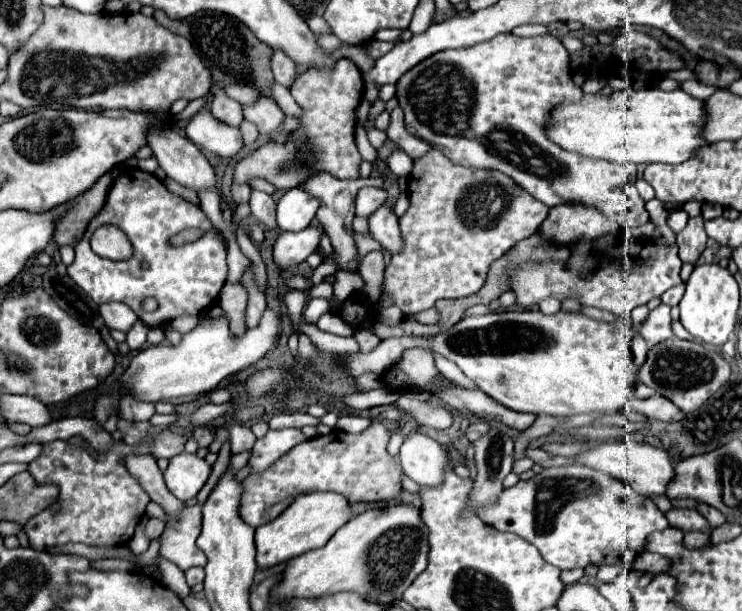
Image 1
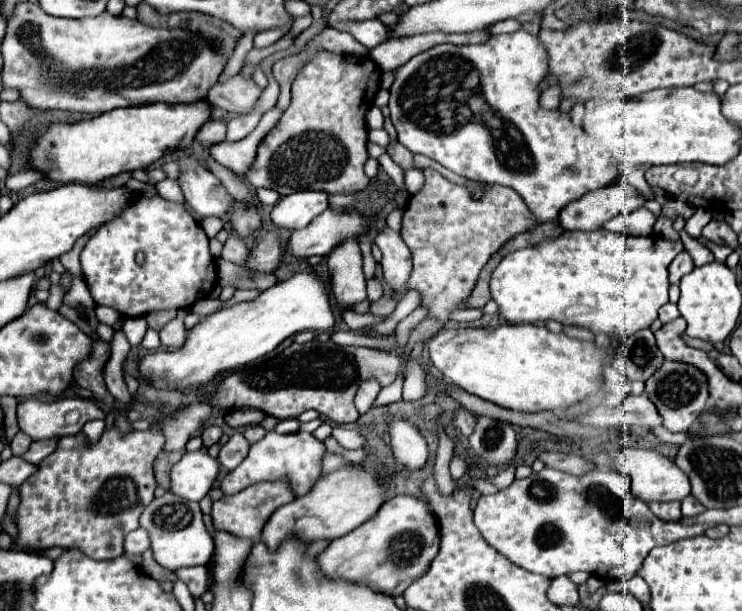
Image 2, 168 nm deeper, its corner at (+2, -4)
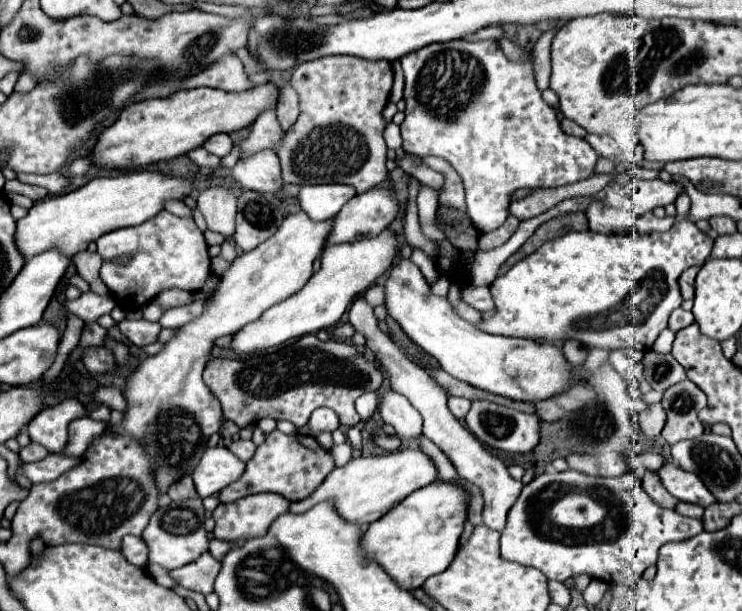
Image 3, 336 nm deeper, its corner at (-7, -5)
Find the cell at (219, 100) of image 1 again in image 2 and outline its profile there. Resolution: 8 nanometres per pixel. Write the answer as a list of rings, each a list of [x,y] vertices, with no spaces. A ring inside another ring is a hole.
[[[210,119],[198,133],[196,133],[196,141],[204,147],[208,145],[216,145],[216,141],[224,141],[226,139],[226,121],[222,119]]]

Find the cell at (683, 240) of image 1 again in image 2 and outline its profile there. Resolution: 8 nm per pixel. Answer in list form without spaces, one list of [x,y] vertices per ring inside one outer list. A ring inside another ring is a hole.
[[[682,251],[682,253],[670,263],[670,267],[668,267],[668,271],[670,271],[670,283],[678,285],[680,279],[682,279],[686,273],[690,273],[692,269],[694,269],[694,263],[692,263],[690,255],[688,255],[686,251]]]

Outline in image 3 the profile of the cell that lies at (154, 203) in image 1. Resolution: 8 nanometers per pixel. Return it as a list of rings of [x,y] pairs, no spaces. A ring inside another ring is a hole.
[[[167,210],[149,218],[147,222],[131,228],[119,228],[107,232],[97,240],[97,252],[103,256],[101,280],[115,296],[123,310],[141,310],[147,302],[155,300],[157,294],[179,288],[187,292],[199,292],[211,274],[211,256],[203,232],[197,228],[193,218],[179,218]],[[131,254],[127,264],[115,264],[113,260]]]

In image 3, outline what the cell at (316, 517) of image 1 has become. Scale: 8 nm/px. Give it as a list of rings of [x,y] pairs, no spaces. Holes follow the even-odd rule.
[[[419,448],[397,450],[385,456],[357,456],[349,464],[335,468],[323,484],[305,500],[293,502],[291,512],[305,512],[319,502],[333,502],[337,514],[357,526],[367,526],[385,516],[395,504],[403,502],[411,492],[431,484],[437,476],[433,460]]]

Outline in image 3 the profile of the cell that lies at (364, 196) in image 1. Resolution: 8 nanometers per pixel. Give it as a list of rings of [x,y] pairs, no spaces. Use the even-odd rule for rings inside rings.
[[[379,284],[372,285],[370,288],[367,289],[364,296],[368,304],[371,304],[371,306],[375,308],[376,306],[384,303],[384,286]]]

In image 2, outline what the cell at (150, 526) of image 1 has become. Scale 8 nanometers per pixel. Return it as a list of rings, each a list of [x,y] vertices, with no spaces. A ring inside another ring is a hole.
[[[136,529],[126,535],[124,539],[124,553],[126,555],[142,555],[150,547],[148,533],[144,529]]]

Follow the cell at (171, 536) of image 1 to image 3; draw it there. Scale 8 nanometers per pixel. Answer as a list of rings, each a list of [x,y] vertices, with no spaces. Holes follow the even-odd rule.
[[[199,496],[185,502],[171,502],[167,508],[159,508],[141,534],[149,546],[149,560],[167,570],[175,570],[179,566],[185,566],[187,562],[195,562],[201,554],[209,550],[209,538],[207,530],[203,528],[203,522],[205,508]]]

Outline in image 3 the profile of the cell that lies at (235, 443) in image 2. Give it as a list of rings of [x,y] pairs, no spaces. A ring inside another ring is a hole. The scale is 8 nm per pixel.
[[[235,440],[235,442],[231,442],[231,446],[229,446],[229,450],[241,460],[241,462],[249,462],[251,458],[253,458],[253,454],[255,454],[255,444],[251,442],[251,440]]]

